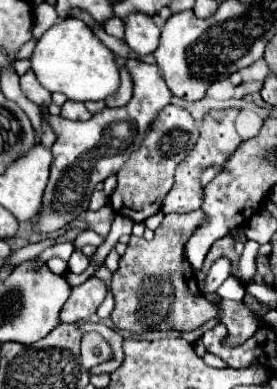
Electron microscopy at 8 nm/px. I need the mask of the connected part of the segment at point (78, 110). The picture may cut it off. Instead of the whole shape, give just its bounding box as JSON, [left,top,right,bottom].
[61,100,91,120]

